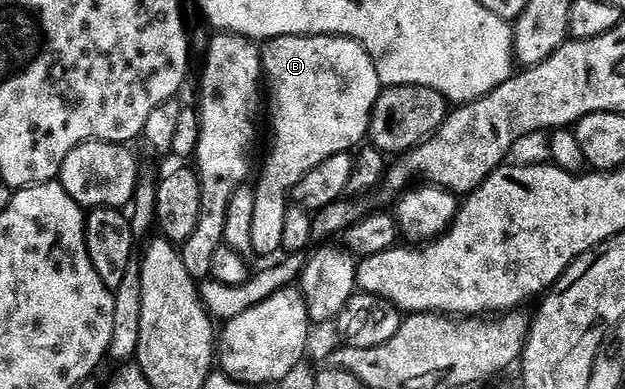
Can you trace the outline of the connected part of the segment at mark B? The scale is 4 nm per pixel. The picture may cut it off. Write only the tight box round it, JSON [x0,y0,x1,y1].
[250,36,382,254]

